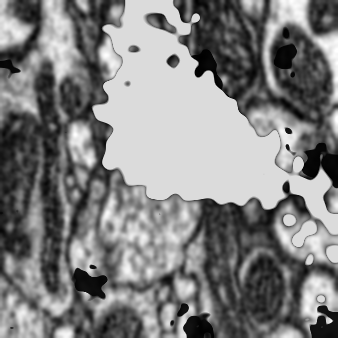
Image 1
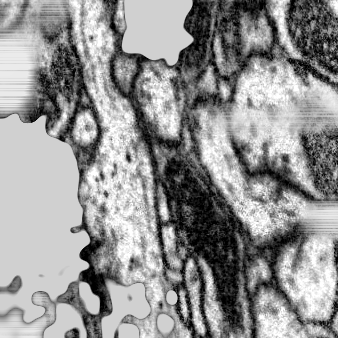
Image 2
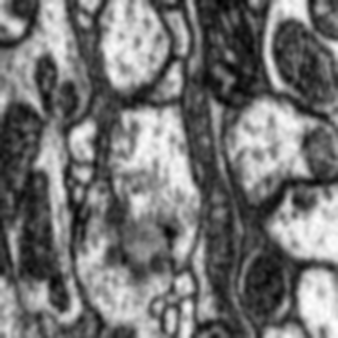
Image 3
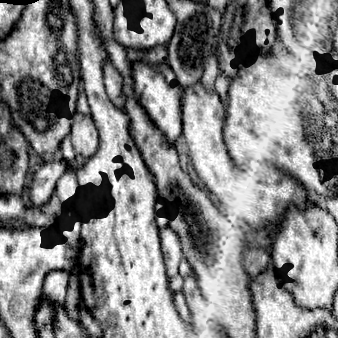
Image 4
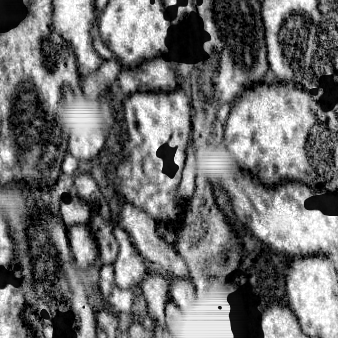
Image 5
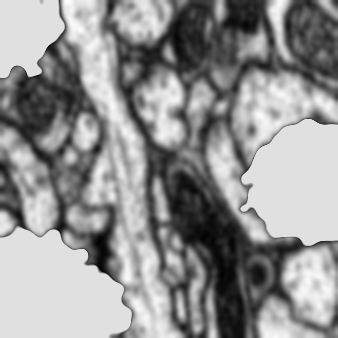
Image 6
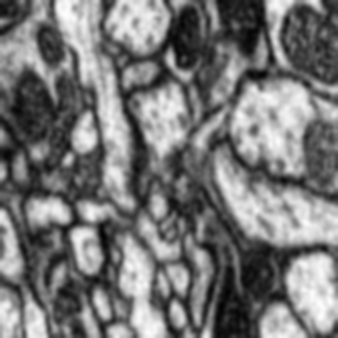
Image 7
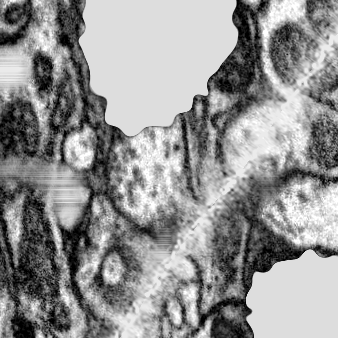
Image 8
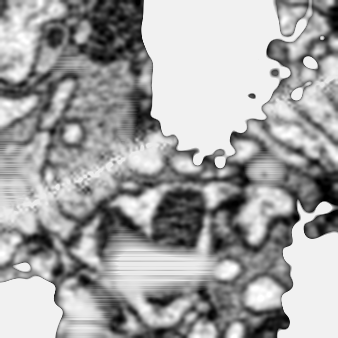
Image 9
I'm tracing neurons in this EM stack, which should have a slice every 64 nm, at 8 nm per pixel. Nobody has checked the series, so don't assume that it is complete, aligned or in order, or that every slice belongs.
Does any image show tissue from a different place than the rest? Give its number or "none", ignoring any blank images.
9

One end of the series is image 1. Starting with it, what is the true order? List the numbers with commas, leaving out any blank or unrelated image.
1, 3, 8, 5, 7, 6, 2, 4

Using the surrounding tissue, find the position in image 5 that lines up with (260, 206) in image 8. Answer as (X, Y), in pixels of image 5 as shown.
(256, 214)

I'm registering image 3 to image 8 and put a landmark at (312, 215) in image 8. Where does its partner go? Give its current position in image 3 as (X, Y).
(307, 223)

